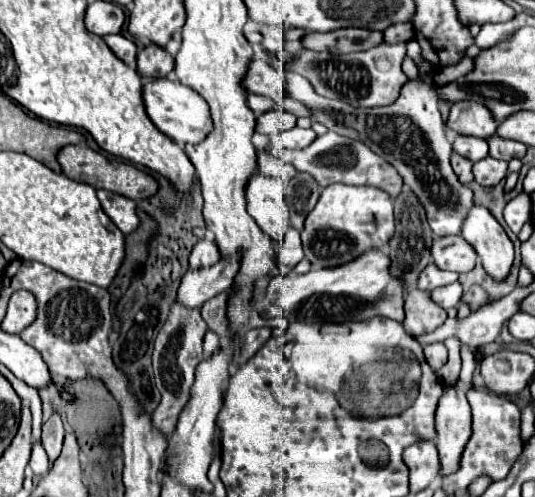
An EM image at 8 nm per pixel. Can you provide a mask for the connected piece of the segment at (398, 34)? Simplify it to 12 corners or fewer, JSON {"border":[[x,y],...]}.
{"border":[[390,25],[384,43],[406,43],[414,39],[412,25]]}

